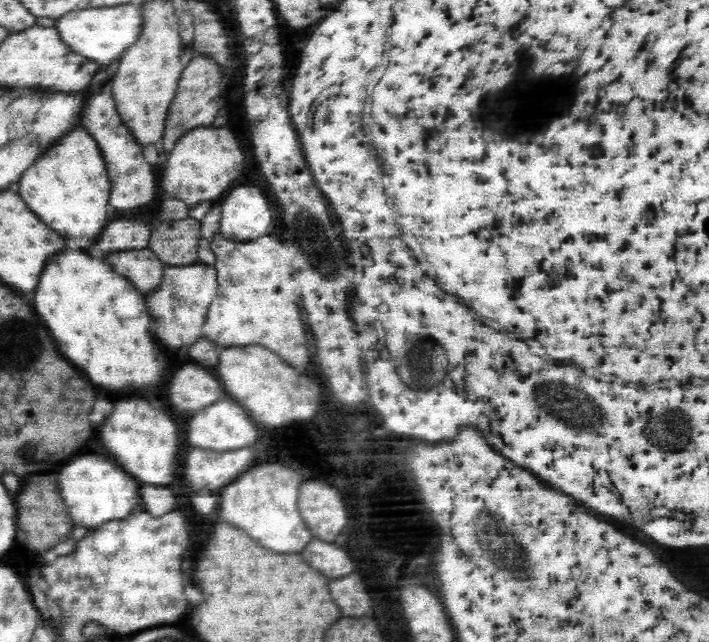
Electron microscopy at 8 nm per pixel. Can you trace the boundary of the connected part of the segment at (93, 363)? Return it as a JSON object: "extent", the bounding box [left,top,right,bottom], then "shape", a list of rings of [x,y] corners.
{"extent":[30,247,168,394],"shape":[[[72,247],[58,251],[46,262],[41,273],[38,288],[33,290],[30,296],[34,298],[34,310],[38,312],[40,320],[44,320],[50,336],[54,336],[54,342],[58,344],[64,358],[68,358],[74,366],[78,366],[88,376],[90,382],[94,382],[96,386],[108,386],[106,390],[116,394],[134,394],[140,390],[154,388],[156,384],[162,382],[168,360],[160,352],[156,340],[152,338],[153,322],[149,311],[145,308],[144,295],[139,293],[127,278],[114,272],[102,257],[90,254],[90,250],[72,249]]]}

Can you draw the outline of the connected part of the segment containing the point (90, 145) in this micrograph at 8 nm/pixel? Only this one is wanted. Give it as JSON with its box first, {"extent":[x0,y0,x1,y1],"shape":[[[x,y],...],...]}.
{"extent":[14,126,110,238],"shape":[[[80,126],[66,132],[58,144],[47,148],[21,176],[14,189],[28,208],[54,232],[66,238],[96,238],[108,222],[106,212],[110,192],[106,168],[98,144]]]}

